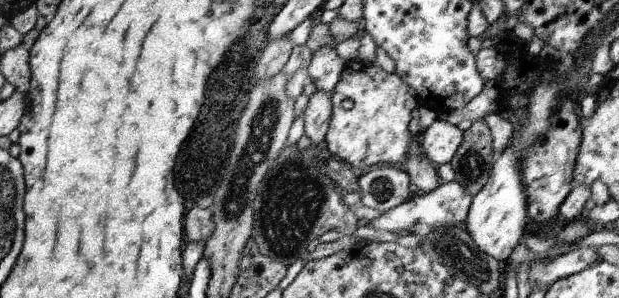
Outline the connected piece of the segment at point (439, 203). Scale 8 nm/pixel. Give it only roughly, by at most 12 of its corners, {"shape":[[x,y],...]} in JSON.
{"shape":[[457,180],[413,194],[365,226],[462,226],[473,196]]}

